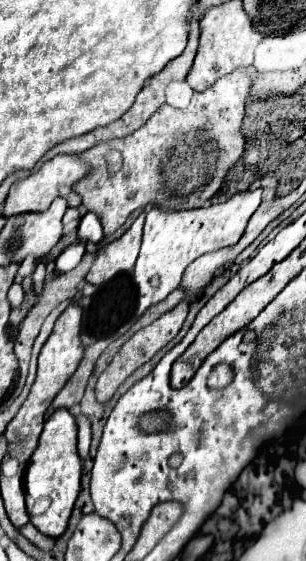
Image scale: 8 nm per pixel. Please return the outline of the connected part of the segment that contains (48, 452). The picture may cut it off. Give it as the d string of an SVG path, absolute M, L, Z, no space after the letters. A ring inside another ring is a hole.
M61 408L49 416L45 422L43 434L39 438L39 446L33 452L27 474L25 474L25 502L31 524L47 534L47 536L61 536L67 528L67 520L71 516L73 504L79 496L79 482L81 482L81 458L77 454L77 424L69 410Z

